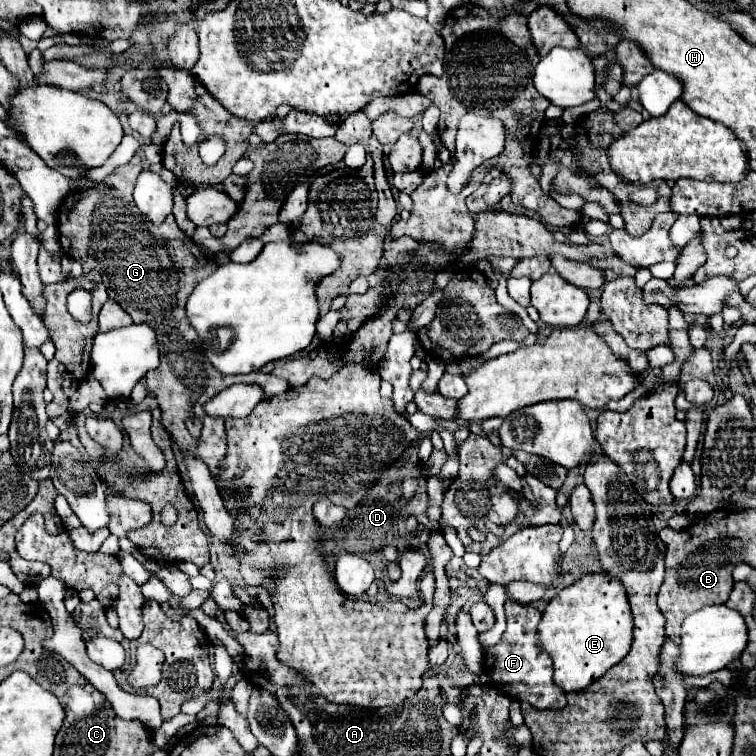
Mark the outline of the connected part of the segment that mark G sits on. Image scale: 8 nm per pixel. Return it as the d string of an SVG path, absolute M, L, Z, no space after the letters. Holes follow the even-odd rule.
M134 155L130 163L114 171L116 187L106 187L106 183L100 183L104 187L88 189L84 195L68 203L66 213L60 213L58 225L64 245L66 237L70 243L64 253L74 257L82 265L84 275L88 275L88 271L98 271L102 275L102 283L108 287L108 297L114 299L132 317L134 323L150 323L158 331L162 363L158 369L146 373L146 383L148 389L156 395L162 409L160 425L170 433L172 441L182 453L192 451L196 459L204 461L214 481L218 483L220 467L226 455L226 433L222 419L204 415L204 403L208 403L212 395L218 395L234 383L258 383L266 389L266 397L280 395L288 391L290 385L284 379L264 371L252 371L252 375L246 377L224 379L224 375L220 375L212 367L212 363L204 359L202 349L198 349L196 345L196 329L186 317L186 301L196 283L206 279L218 265L210 263L194 245L194 241L190 241L178 229L174 215L168 215L160 225L144 221L144 215L140 215L132 199L134 183L140 171L142 161L138 155ZM116 219L120 219L120 223ZM144 239L150 241L148 247L144 247ZM190 415L204 421L200 439L194 439L184 425Z

